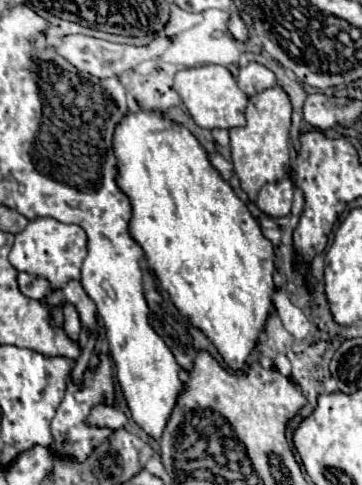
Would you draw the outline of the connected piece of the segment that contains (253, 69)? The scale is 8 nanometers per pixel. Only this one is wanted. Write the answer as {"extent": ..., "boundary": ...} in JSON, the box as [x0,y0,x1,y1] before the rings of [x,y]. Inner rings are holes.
{"extent":[238,62,276,96],"boundary":[[[248,62],[246,66],[240,68],[238,74],[238,86],[242,92],[246,92],[248,96],[254,96],[270,86],[276,84],[276,76],[270,68],[266,68],[264,64],[258,62]]]}

